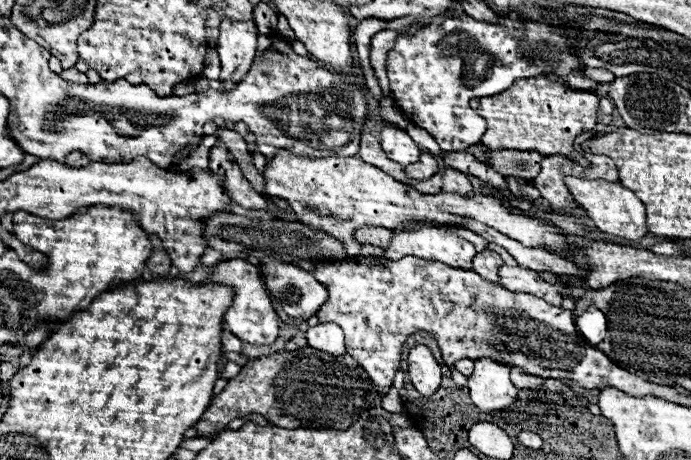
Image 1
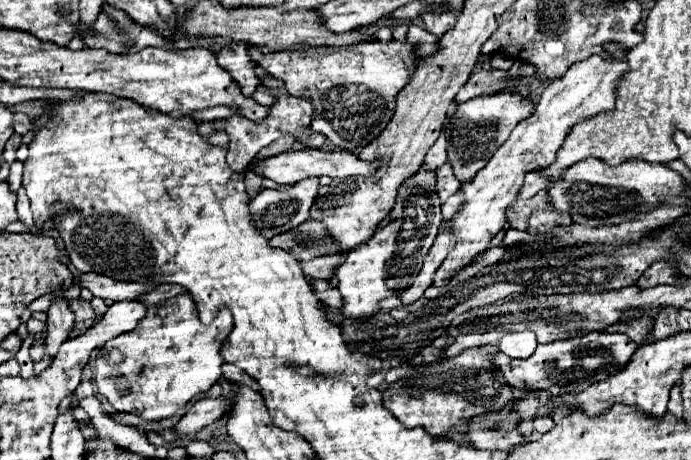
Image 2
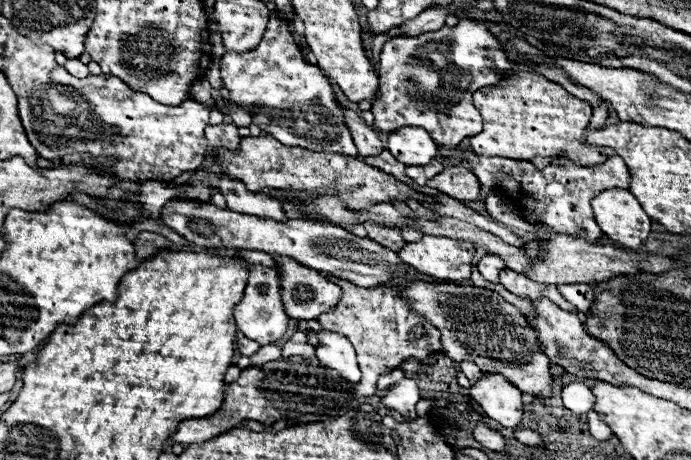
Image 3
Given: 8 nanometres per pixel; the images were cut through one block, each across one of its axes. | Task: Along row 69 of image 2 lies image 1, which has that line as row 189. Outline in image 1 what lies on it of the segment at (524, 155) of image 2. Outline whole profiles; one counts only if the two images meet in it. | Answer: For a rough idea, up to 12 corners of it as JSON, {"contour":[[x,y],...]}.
{"contour":[[568,176],[568,190],[606,234],[646,236],[646,208],[624,186]]}

